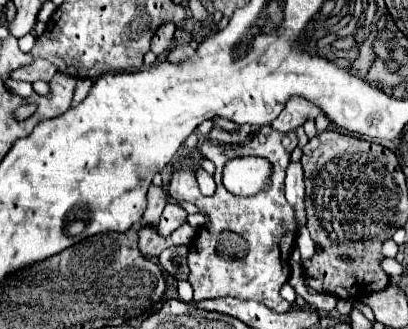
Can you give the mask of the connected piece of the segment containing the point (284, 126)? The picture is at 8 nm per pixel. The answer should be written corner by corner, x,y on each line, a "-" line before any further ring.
291,98
291,102
285,104
283,112
271,122
271,126
279,132
291,132
317,116
319,116
317,106
311,106
311,102
307,102
305,98

